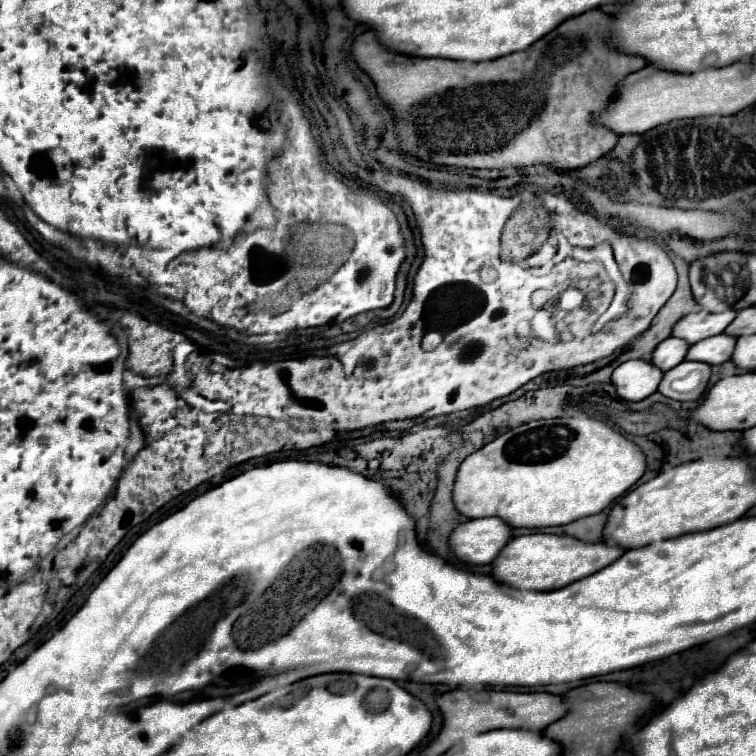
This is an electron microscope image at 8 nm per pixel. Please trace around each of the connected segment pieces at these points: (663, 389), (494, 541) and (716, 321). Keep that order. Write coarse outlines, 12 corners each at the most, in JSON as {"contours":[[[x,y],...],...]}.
{"contours":[[[682,361],[664,373],[658,391],[674,401],[698,401],[710,365]],[[502,519],[460,523],[448,545],[458,561],[488,565],[510,537]],[[698,311],[682,317],[672,335],[692,343],[724,333],[736,317]]]}

